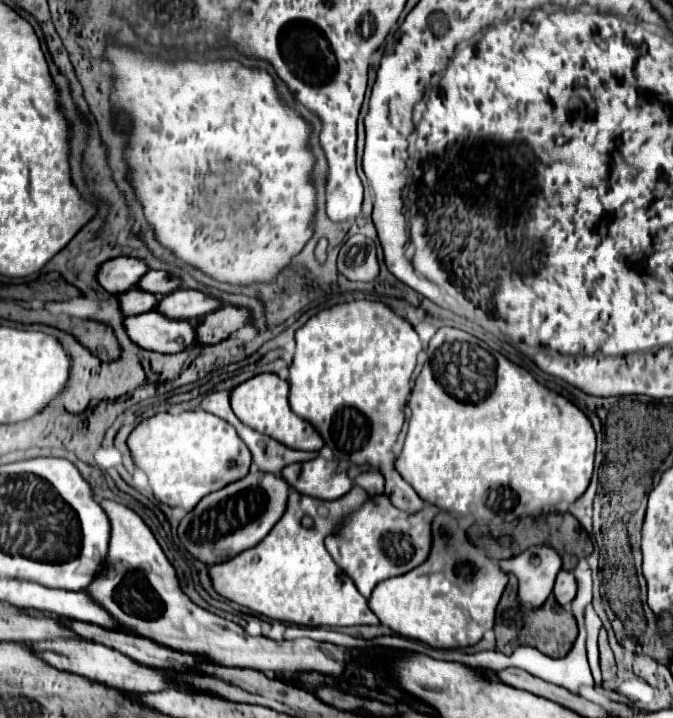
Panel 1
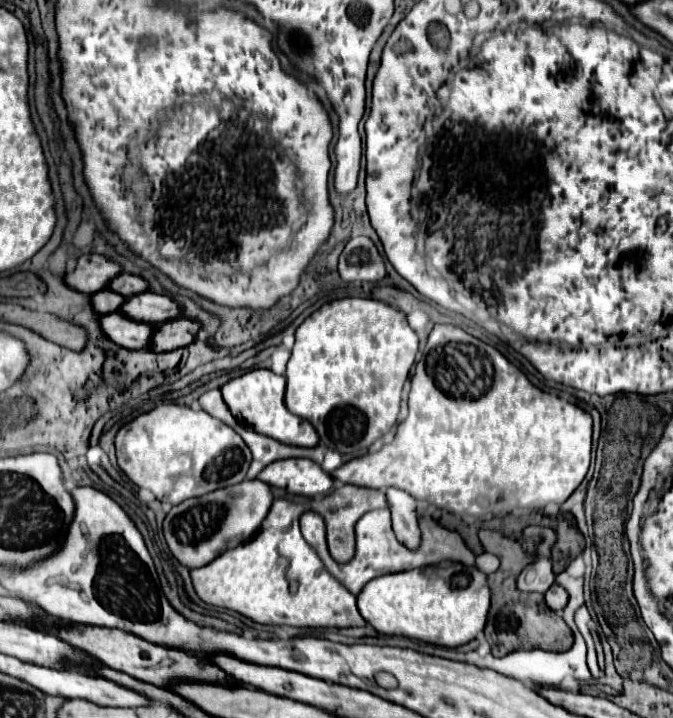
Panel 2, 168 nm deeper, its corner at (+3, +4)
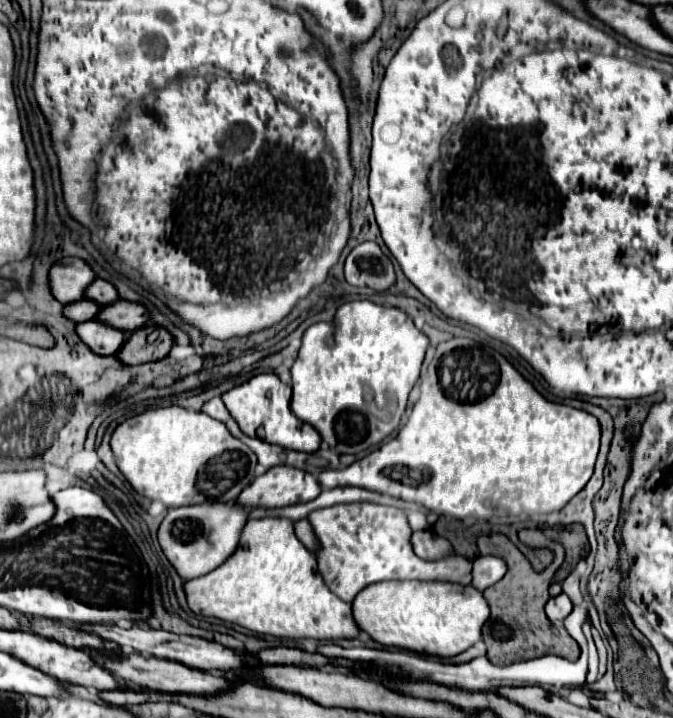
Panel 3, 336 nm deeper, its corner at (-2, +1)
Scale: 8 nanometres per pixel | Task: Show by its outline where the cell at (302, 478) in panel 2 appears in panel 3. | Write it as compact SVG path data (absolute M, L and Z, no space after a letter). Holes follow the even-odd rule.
M281 464L269 468L263 476L257 476L247 490L239 494L237 502L247 508L279 508L295 502L309 502L319 494L321 486L313 474Z

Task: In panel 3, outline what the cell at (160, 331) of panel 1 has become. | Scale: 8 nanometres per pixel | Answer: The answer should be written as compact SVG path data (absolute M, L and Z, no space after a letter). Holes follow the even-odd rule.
M91 320L91 322L83 322L77 328L79 338L97 354L101 356L109 356L109 354L117 354L117 350L125 344L127 334L123 330L117 330L113 326L107 326L99 320Z

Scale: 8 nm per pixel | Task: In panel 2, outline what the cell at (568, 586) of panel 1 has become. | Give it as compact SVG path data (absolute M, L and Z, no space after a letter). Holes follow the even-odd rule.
M560 585L550 587L550 591L546 591L544 597L546 597L546 605L548 605L552 611L556 611L556 613L560 613L560 611L566 607L566 603L568 603L568 593L566 593L566 589L560 587Z

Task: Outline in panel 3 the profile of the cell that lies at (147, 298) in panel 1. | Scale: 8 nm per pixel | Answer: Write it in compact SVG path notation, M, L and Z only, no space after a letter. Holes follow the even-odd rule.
M83 298L83 300L77 300L77 302L69 304L69 306L65 308L65 314L67 314L67 318L71 318L73 322L87 322L87 320L97 318L99 308L101 308L101 306L99 306L97 302L91 302L91 300Z

